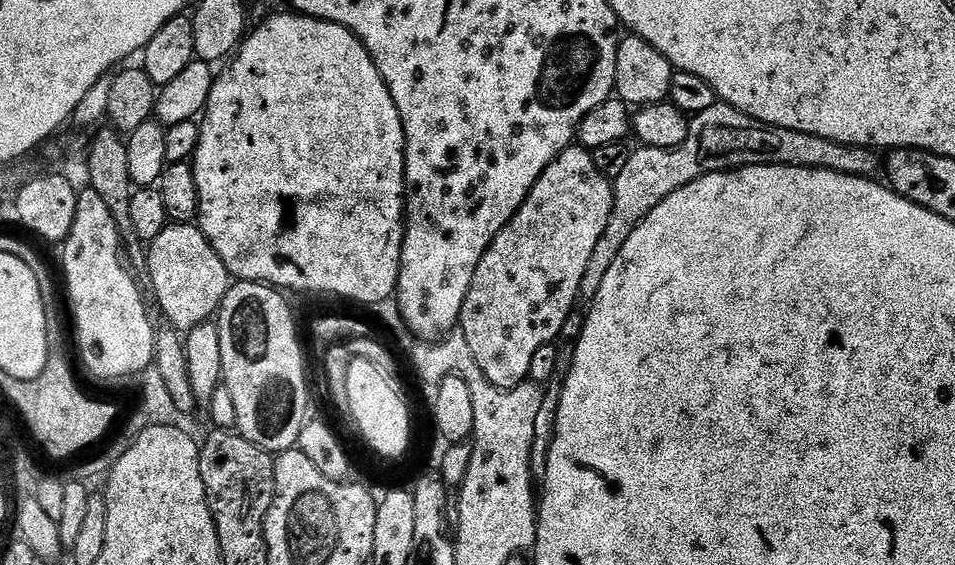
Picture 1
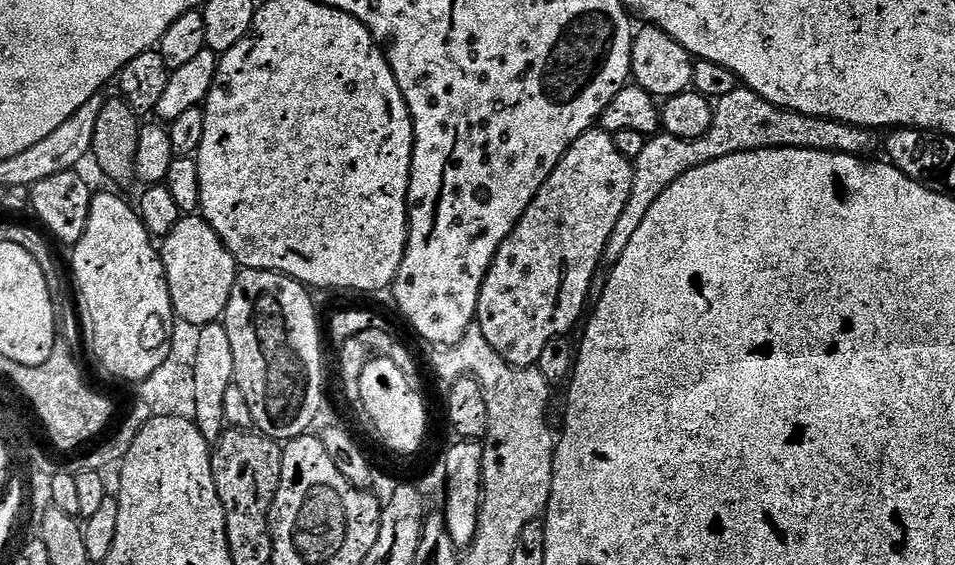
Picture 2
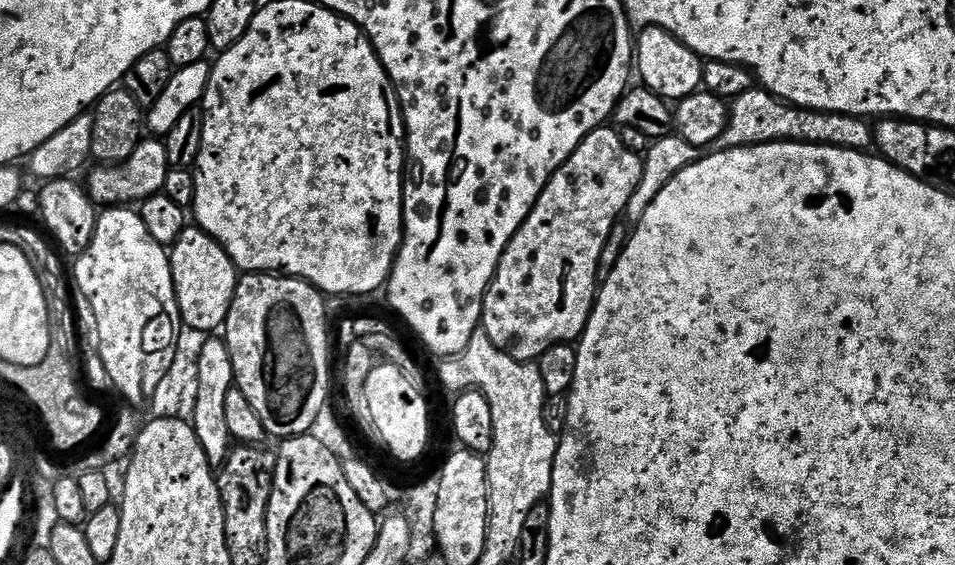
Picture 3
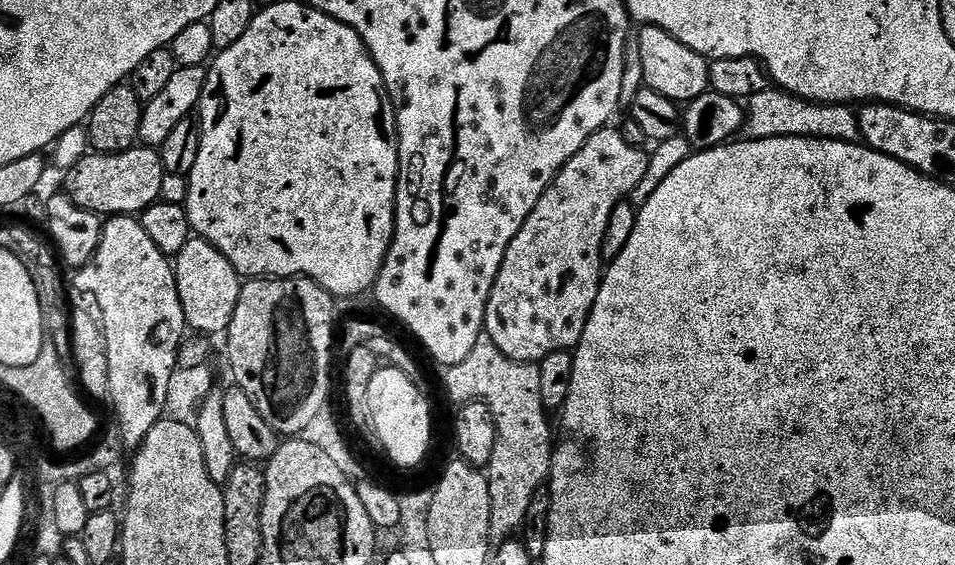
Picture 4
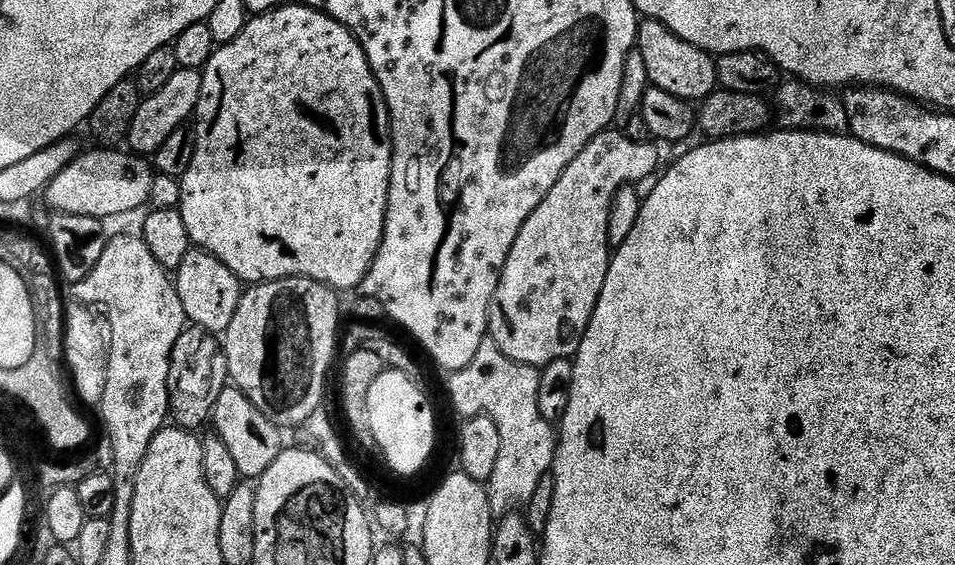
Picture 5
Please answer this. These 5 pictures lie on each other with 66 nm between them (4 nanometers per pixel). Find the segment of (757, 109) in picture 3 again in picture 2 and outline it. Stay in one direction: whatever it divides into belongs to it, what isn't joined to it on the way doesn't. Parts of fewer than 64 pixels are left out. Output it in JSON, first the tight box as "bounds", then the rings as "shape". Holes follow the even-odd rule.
{"bounds":[708,86,882,158],"shape":[[[743,86],[715,101],[708,136],[710,144],[712,140],[716,156],[720,158],[726,158],[735,152],[753,152],[759,148],[809,148],[819,152],[841,152],[847,156],[868,158],[882,144],[879,131],[855,128],[852,124],[841,124],[839,120],[823,120],[820,116],[791,112],[789,108],[771,104],[751,88]]]}

